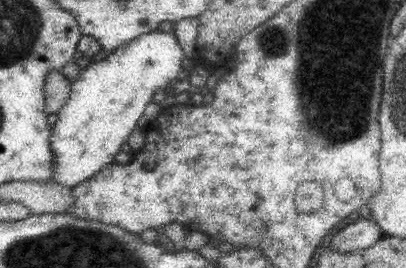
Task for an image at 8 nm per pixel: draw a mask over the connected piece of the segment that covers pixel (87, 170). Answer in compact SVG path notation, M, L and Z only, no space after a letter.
M156 29L129 43L123 43L106 59L80 71L78 78L71 83L70 96L58 112L58 120L52 126L50 134L50 145L54 153L54 180L73 188L101 168L116 162L116 154L122 152L122 146L138 127L138 120L144 116L146 106L152 102L154 94L158 90L166 90L178 78L184 58L176 33Z

